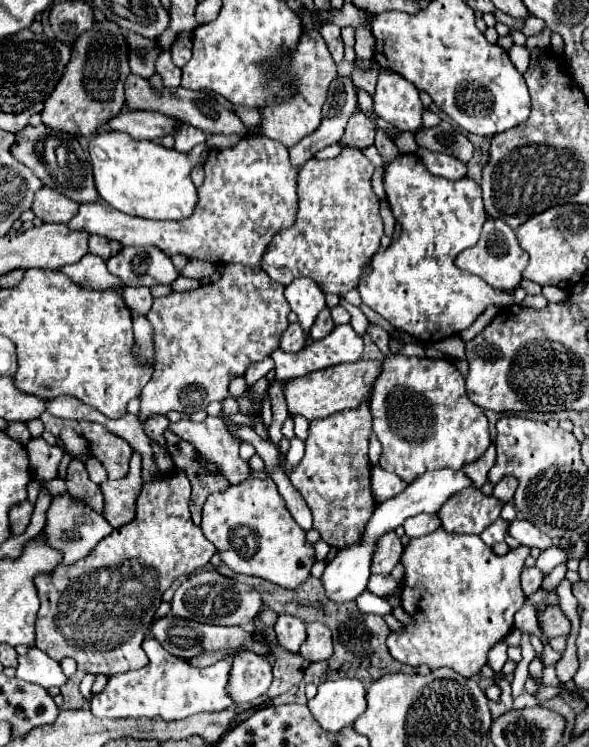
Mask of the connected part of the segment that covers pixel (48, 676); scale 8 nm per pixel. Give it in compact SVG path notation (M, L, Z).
M31 647L27 655L19 657L17 677L35 685L41 685L45 689L51 687L63 687L67 683L67 677L63 675L57 661L53 661L47 653L39 651L37 647Z

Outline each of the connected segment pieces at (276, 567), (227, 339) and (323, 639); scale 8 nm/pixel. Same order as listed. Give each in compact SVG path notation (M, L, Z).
M249 477L221 493L207 497L203 505L201 529L217 547L221 561L235 573L261 577L275 585L299 587L315 563L315 549L305 539L305 531L293 521L273 479Z
M221 265L221 279L215 283L201 285L193 291L171 293L153 301L147 319L155 329L155 371L151 381L141 391L139 421L145 425L153 415L165 415L169 411L179 411L183 415L193 415L203 411L211 401L223 401L229 397L229 381L257 361L267 359L275 349L279 349L279 337L287 329L289 303L283 295L283 285L271 281L271 277L259 267L251 265Z
M307 623L307 639L299 651L307 661L325 661L333 655L331 631L323 623Z

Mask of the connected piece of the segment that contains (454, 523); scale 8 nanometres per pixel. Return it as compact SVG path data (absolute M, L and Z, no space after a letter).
M463 489L439 509L439 519L449 533L475 533L479 535L487 525L499 519L503 501L483 495L479 489Z

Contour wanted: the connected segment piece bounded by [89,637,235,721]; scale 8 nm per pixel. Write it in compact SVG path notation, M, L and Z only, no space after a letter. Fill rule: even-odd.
M153 637L143 641L143 649L149 657L143 669L111 675L107 687L99 695L93 695L89 709L95 717L161 717L165 721L175 721L195 713L221 713L235 707L235 701L227 693L231 661L223 659L211 667L195 667L187 659L167 653Z

